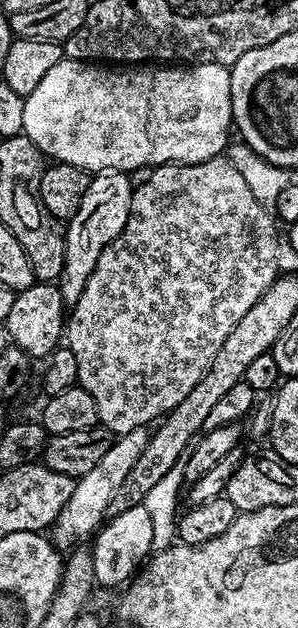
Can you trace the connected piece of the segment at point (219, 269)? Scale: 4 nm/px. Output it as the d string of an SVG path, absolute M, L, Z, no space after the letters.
M218 157L202 163L163 163L154 167L152 178L148 182L134 186L131 197L130 213L122 232L99 253L94 271L86 281L81 298L67 315L67 346L75 353L75 362L79 364L78 384L95 397L95 409L99 409L99 423L114 436L131 433L131 429L148 428L149 422L160 420L199 385L199 381L209 371L215 361L215 353L223 349L223 341L231 337L235 325L243 321L247 309L267 293L273 280L278 278L277 271L277 231L273 228L275 219L262 203L251 193L247 181L231 165L228 158Z

